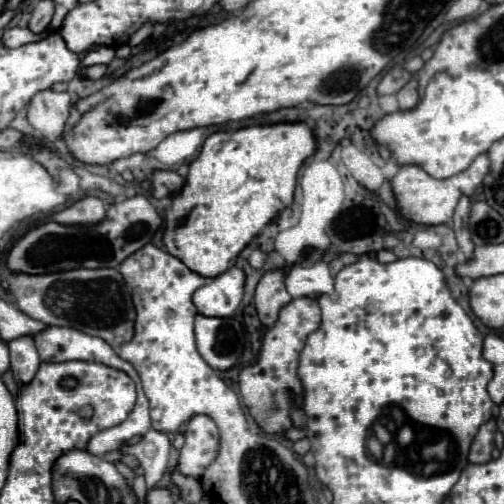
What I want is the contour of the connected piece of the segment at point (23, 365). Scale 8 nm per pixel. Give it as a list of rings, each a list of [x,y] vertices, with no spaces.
[[[25,334],[9,342],[9,352],[11,352],[11,370],[15,374],[17,382],[29,382],[33,380],[41,360],[33,342],[33,336]]]

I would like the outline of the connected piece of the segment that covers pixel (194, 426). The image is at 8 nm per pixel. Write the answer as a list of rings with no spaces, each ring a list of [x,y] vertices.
[[[193,416],[187,422],[185,432],[185,446],[181,448],[179,470],[185,476],[201,478],[203,470],[217,458],[219,450],[219,434],[217,426],[209,416]]]

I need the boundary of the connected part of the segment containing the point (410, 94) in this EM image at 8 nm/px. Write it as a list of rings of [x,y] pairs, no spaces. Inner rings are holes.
[[[413,78],[411,82],[407,82],[399,92],[397,92],[397,98],[399,98],[399,106],[401,110],[409,110],[417,104],[419,100],[419,94],[417,94],[417,80]]]

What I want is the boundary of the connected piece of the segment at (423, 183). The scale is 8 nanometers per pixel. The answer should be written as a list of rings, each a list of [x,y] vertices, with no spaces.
[[[481,154],[473,160],[473,164],[467,170],[463,170],[447,180],[437,180],[437,178],[429,176],[421,166],[409,164],[409,166],[401,166],[397,176],[391,178],[391,184],[393,184],[395,198],[397,198],[403,218],[407,218],[409,222],[417,222],[417,224],[445,224],[451,220],[459,198],[471,196],[477,190],[477,186],[483,182],[487,172],[489,172],[489,158],[487,158],[487,154]]]

